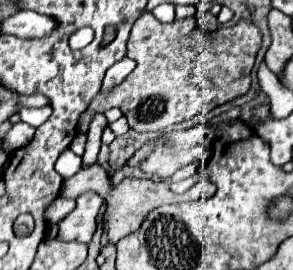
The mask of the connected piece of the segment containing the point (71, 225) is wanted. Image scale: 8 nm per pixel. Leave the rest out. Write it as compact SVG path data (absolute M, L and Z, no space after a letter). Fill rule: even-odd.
M84 193L76 199L76 209L58 223L58 237L64 241L90 243L96 233L96 217L104 199L96 193Z

